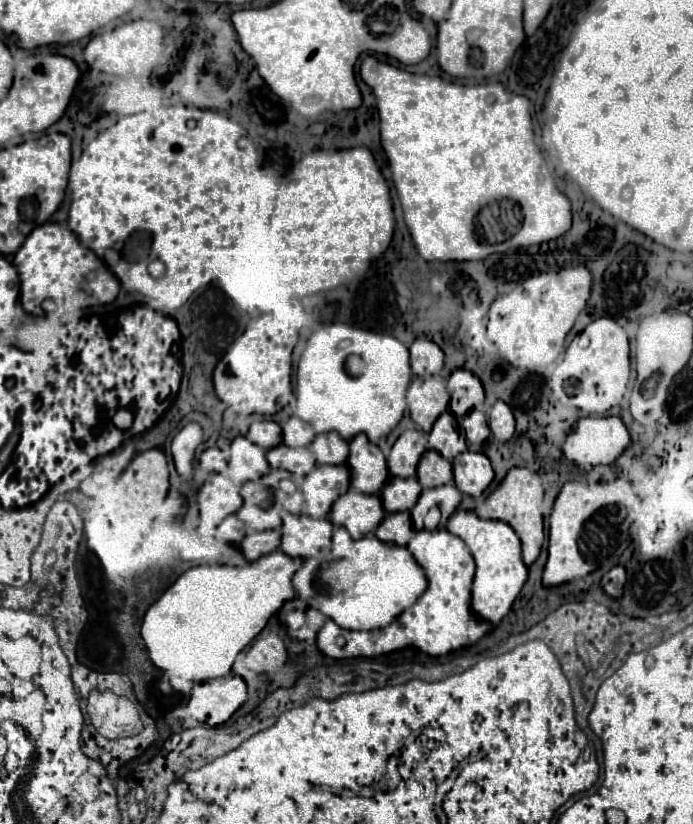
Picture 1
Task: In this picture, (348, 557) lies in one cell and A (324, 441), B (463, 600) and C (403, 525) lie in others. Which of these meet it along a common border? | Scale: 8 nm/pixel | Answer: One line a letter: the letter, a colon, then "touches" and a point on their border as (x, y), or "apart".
A: apart
B: touches (401, 611)
C: touches (389, 541)

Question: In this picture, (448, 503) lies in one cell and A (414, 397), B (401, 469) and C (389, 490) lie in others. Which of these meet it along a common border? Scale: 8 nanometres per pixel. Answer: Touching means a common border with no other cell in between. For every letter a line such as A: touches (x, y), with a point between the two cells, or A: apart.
A: apart
B: apart
C: touches (416, 500)

